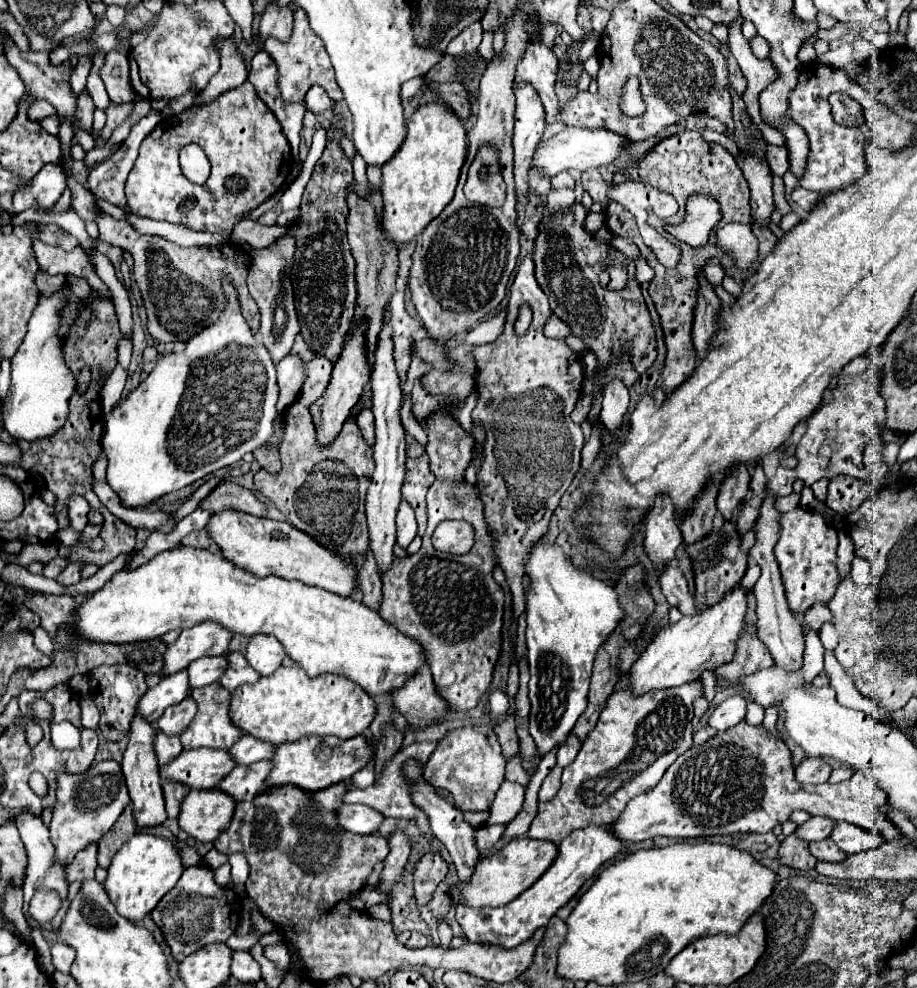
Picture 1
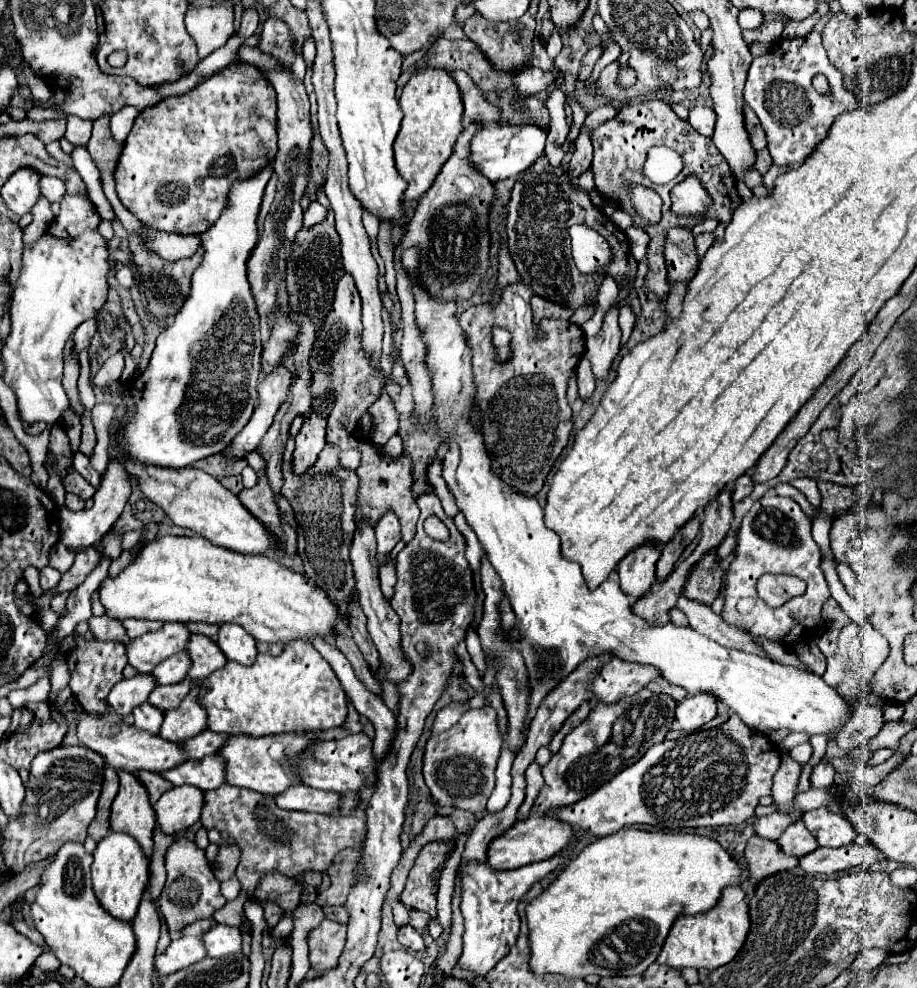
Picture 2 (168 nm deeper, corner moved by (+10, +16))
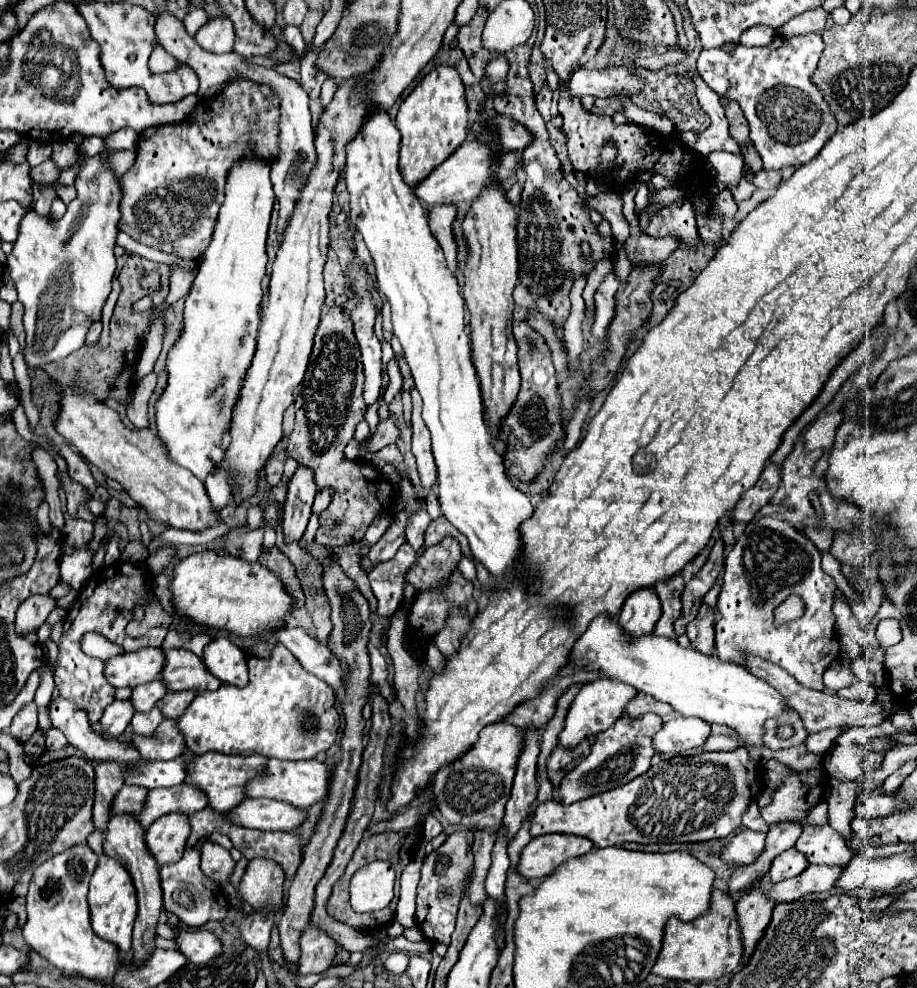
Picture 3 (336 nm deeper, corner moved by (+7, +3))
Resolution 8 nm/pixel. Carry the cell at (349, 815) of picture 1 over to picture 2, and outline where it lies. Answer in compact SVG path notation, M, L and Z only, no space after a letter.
M305 784L291 786L285 792L275 794L273 800L281 810L301 810L301 812L329 814L329 812L339 808L339 794L325 792L325 790L313 790Z

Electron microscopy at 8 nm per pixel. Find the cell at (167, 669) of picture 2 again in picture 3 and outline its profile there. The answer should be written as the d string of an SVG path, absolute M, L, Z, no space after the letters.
M160 679L138 685L132 689L134 709L136 711L150 711L166 693L168 693L168 689L164 689L164 681L160 681Z

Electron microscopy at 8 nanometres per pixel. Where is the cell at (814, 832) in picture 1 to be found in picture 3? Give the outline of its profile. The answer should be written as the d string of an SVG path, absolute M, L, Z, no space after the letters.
M742 829L738 835L730 839L728 847L724 847L722 859L748 865L756 861L756 857L760 857L760 853L764 851L764 843L766 843L766 833Z

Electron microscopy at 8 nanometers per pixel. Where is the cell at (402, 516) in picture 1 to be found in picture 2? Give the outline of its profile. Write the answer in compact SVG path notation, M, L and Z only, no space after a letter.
M387 512L379 520L375 528L375 540L377 540L377 566L383 566L387 562L387 554L401 540L401 526L397 516L393 516L393 512Z

